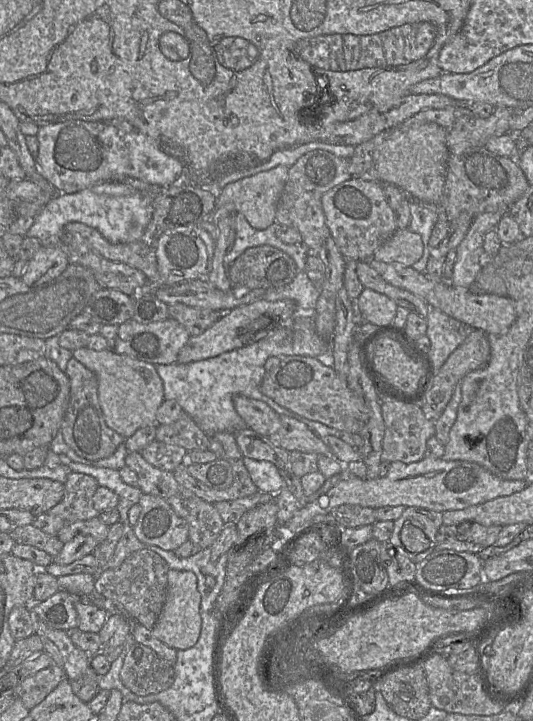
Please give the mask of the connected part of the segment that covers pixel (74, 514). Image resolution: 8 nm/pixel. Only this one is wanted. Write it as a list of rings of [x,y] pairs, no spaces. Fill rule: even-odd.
[[[71,472],[64,483],[62,500],[47,512],[36,516],[33,525],[41,531],[57,536],[66,525],[99,516],[93,497],[99,487],[97,480],[84,473]]]

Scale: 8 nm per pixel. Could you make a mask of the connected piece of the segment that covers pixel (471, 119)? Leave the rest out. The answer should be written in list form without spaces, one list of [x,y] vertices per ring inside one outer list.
[[[458,104],[457,106],[443,109],[425,109],[409,119],[405,120],[399,126],[411,127],[412,125],[421,125],[424,123],[436,123],[444,128],[446,132],[446,143],[451,156],[460,155],[466,150],[474,147],[485,147],[489,138],[501,136],[509,133],[509,122],[512,111],[506,107],[495,107],[493,114],[488,118],[481,118],[474,114],[470,104]]]

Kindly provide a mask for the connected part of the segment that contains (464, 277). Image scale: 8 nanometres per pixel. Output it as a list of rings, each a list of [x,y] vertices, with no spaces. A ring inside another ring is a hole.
[[[498,209],[497,212],[483,212],[474,216],[467,234],[456,248],[451,285],[472,290],[485,259],[484,237],[497,227],[502,216],[508,212],[508,209]]]

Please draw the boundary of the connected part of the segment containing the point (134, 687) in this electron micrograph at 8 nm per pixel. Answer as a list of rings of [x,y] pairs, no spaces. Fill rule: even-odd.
[[[136,642],[127,651],[120,679],[134,694],[146,696],[170,688],[175,680],[175,670],[154,650]]]

